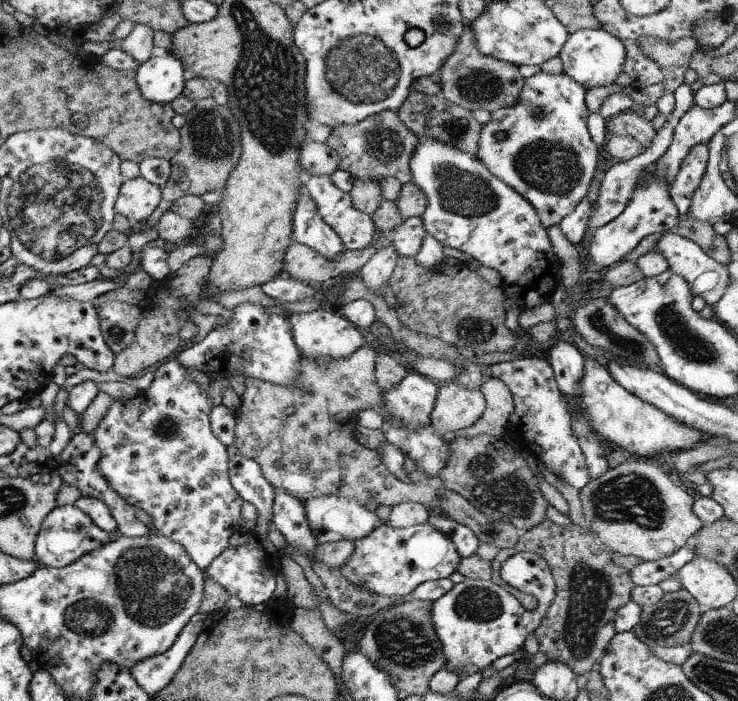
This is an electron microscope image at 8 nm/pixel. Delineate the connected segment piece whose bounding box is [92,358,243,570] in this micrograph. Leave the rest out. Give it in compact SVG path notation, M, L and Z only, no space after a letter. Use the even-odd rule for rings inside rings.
M170 358L161 363L153 372L153 380L149 384L149 388L143 392L137 392L133 398L114 399L109 406L109 410L105 412L105 416L101 418L101 422L95 426L92 432L95 446L99 448L99 460L97 460L97 472L105 478L105 482L109 484L109 488L113 492L117 492L117 496L121 496L121 500L125 500L129 506L133 506L135 510L143 510L150 518L153 528L157 530L159 535L170 538L173 542L180 544L187 556L197 565L197 568L206 569L213 558L217 558L225 548L228 547L229 538L235 533L243 532L242 520L240 518L241 506L243 500L237 496L237 492L231 488L229 478L227 476L228 459L226 448L213 436L209 427L209 411L211 398L205 390L201 390L194 383L194 380L186 374L186 371L179 366L175 360Z

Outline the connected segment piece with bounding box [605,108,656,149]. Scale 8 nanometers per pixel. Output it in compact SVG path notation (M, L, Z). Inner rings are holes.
M636 108L620 112L605 121L606 129L613 135L633 137L644 149L651 144L656 133L651 122L644 119Z

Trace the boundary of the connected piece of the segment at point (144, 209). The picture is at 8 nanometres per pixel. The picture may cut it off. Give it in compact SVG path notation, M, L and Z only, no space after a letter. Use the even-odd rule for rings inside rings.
M139 176L122 181L114 202L114 214L124 216L131 224L151 216L161 200L161 189Z

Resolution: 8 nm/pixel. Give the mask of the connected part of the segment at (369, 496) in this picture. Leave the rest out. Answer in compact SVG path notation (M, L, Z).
M367 338L365 344L354 349L351 356L346 356L339 360L325 360L325 362L323 362L323 360L305 360L305 358L300 357L299 366L301 372L299 372L299 376L293 380L293 384L289 384L289 386L277 386L277 384L255 380L254 378L244 378L245 390L239 397L239 406L235 411L233 411L235 415L233 445L241 456L254 460L258 464L263 478L267 480L275 491L286 492L302 502L305 502L306 499L311 497L329 495L353 499L360 505L364 505L367 500L374 500L377 506L384 504L385 506L390 507L395 506L400 502L415 502L424 507L431 506L431 510L433 510L435 514L442 514L441 510L439 510L439 507L437 506L436 492L431 483L423 482L405 484L404 482L401 482L401 480L397 480L395 476L387 470L387 467L384 466L383 462L381 462L381 458L379 458L379 454L377 454L376 451L365 448L365 446L359 444L355 439L354 434L356 427L358 426L356 421L357 412L365 409L381 408L381 396L383 396L383 392L381 392L381 389L377 386L373 374L373 362L375 362L376 351L377 350L371 340Z

